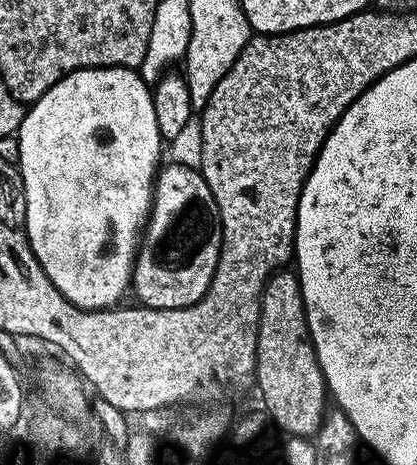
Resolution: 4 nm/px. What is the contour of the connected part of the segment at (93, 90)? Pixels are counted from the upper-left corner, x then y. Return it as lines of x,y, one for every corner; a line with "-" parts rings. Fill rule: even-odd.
96,67
95,69
77,69
71,73
66,74
65,77
53,85
48,91
44,91
44,95
40,95
40,99
36,99
23,112
22,122
16,134
18,138
18,159
16,168
19,175
22,177
22,186
24,187
24,199
26,200
26,238
30,241
30,250
36,255
36,259
40,263
40,267
44,267
44,271
48,275
48,279
52,279
52,283
60,291
60,295
64,295
64,299
68,299
76,307
81,309
108,309
119,304
118,301
132,285
132,278
134,275
134,259
138,252
140,244
140,234
144,228
144,222
150,212
150,201
154,198
154,178
160,168
160,160
158,156
162,153
162,145
164,146
164,138
160,135
160,127
156,127
156,107
152,107
152,89
146,82
141,72
138,69
125,69
124,67

